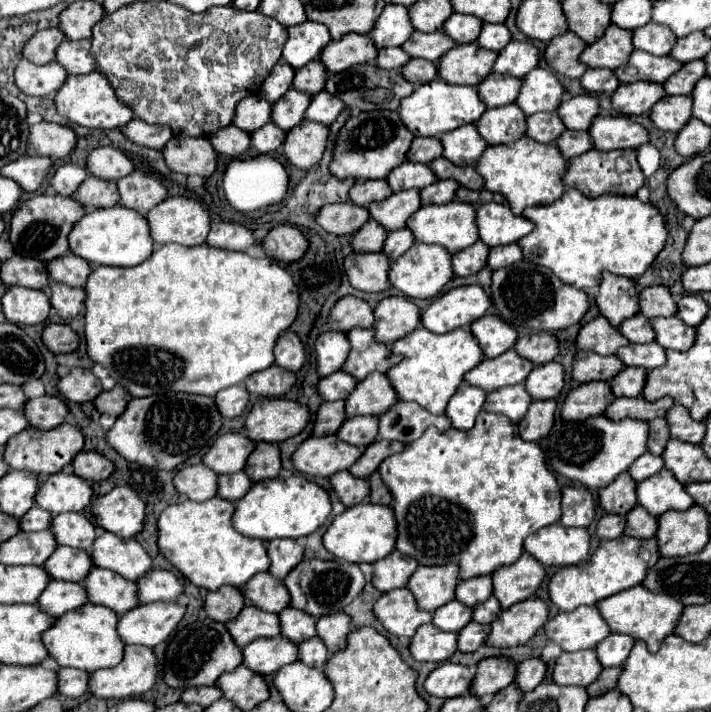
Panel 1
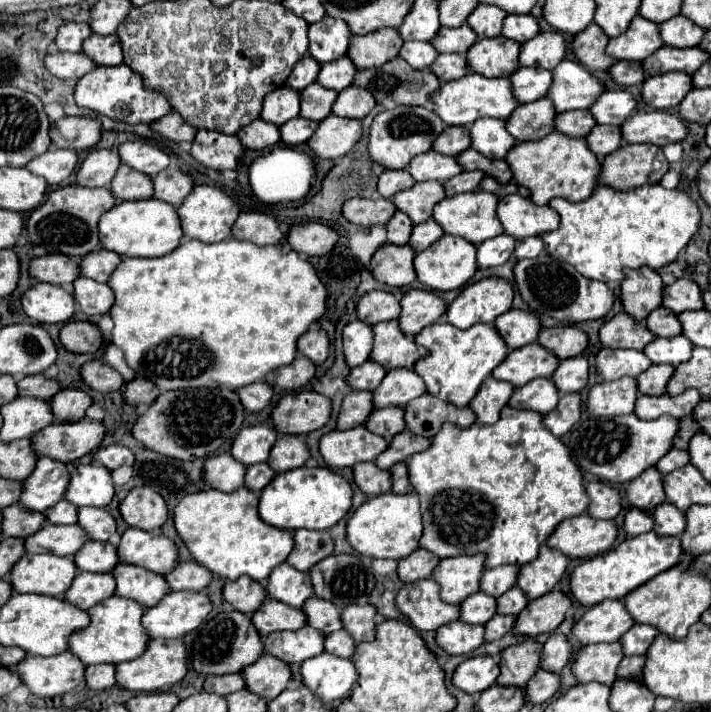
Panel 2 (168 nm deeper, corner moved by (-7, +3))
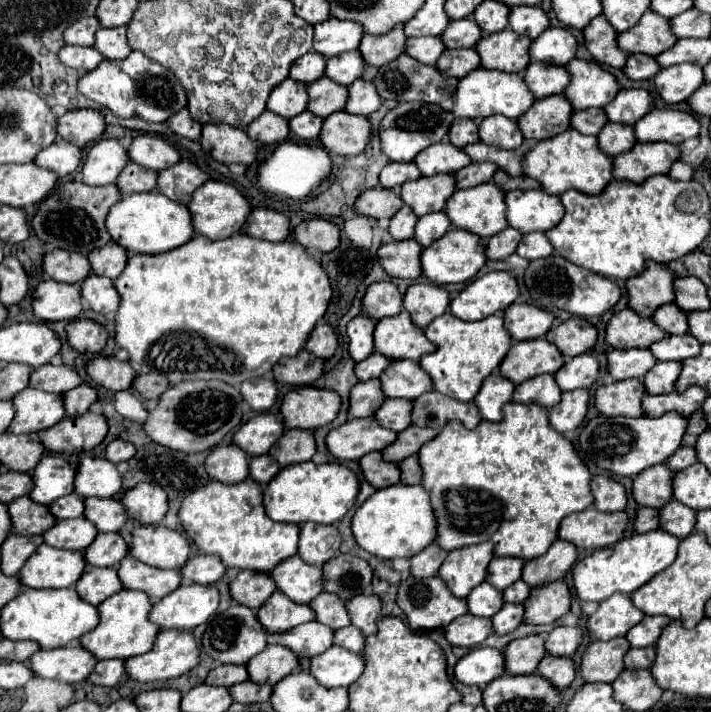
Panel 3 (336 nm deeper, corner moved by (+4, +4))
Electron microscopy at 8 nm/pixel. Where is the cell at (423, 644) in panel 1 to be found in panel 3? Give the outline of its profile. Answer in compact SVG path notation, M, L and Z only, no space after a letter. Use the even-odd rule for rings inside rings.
M464 614L456 620L452 620L444 628L446 640L452 646L464 646L464 648L474 648L474 646L482 644L490 632L492 632L490 620L484 620L484 618L478 618L472 614Z

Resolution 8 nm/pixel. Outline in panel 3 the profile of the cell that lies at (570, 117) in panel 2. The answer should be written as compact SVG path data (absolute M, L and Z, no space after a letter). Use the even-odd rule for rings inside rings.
M588 108L580 112L572 112L570 116L570 126L576 128L580 134L596 136L604 124L606 124L606 116L602 108Z

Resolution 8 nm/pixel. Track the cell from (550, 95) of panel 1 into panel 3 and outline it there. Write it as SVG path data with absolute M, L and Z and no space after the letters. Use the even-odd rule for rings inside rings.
M572 58L566 64L566 70L570 74L570 82L564 96L576 110L602 108L620 90L616 78L596 62Z

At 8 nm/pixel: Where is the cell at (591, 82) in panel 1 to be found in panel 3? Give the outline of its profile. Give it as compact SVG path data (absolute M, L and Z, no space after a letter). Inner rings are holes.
M630 54L626 60L626 66L622 68L624 74L630 80L648 80L652 78L660 68L654 68L654 58L652 56L640 56L640 54Z

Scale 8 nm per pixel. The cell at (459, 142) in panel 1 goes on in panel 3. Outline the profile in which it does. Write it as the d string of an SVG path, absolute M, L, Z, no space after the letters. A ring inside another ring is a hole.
M504 116L484 118L478 124L478 136L480 136L480 142L494 148L504 148L504 150L512 150L522 144L522 134L516 126L516 120L508 120Z

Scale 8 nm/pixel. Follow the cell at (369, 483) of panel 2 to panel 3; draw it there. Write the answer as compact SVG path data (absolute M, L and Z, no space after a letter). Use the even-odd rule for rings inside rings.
M372 452L372 454L366 454L364 458L360 458L360 468L362 468L364 480L368 484L372 484L376 490L400 482L400 472L398 472L396 464L384 462L380 452Z

